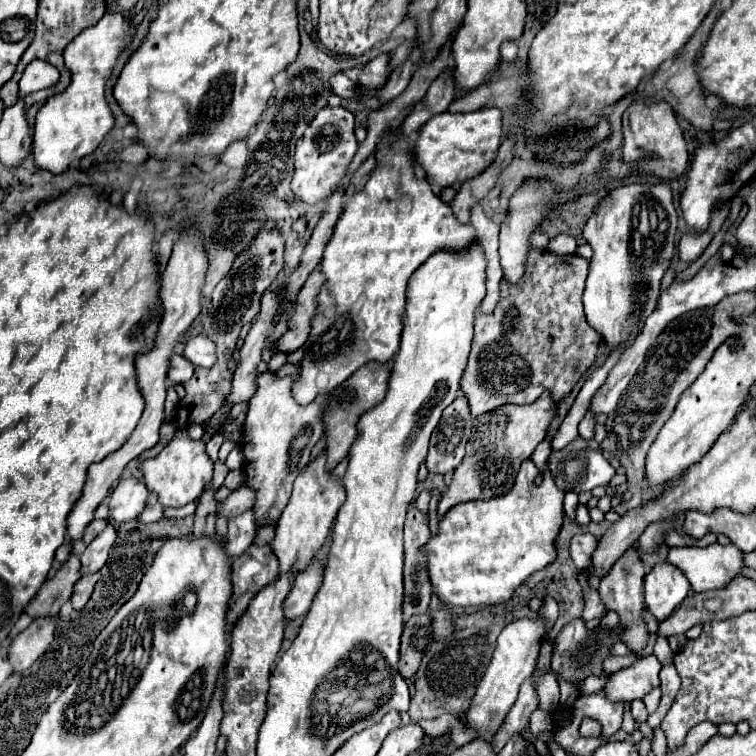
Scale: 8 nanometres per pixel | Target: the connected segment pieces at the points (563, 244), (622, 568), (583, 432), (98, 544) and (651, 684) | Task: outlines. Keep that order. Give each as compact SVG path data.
M560 233L554 239L550 239L546 251L554 253L554 255L568 255L568 253L576 253L576 247L578 247L578 243L574 237Z
M630 547L626 549L626 553L614 563L612 571L600 581L600 599L606 605L606 609L614 609L620 615L620 623L624 623L624 627L628 629L624 633L624 643L630 647L632 653L638 653L646 641L648 641L648 631L644 631L644 627L640 627L640 607L644 607L644 595L642 595L642 583L644 583L644 563L640 559L640 553Z
M586 411L586 415L578 423L578 433L584 441L590 441L590 439L594 439L594 429L596 429L596 413Z
M108 525L82 553L82 567L80 567L80 575L90 575L96 573L104 567L104 563L108 561L108 551L110 547L116 543L116 527Z
M654 655L640 657L632 667L620 669L606 677L604 693L612 701L630 703L634 699L644 699L654 687L660 685L658 673L662 665Z

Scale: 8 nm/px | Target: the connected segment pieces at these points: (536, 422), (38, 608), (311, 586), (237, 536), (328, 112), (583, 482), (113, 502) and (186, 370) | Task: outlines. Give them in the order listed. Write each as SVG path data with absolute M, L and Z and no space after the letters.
M546 393L538 397L532 405L502 405L476 417L472 439L468 441L466 447L464 463L454 471L452 483L448 485L448 491L442 495L438 503L440 517L458 503L474 499L490 499L508 493L514 485L520 463L530 459L536 445L546 437L548 425L554 415L556 405Z
M68 559L62 569L48 579L38 595L32 599L32 603L28 605L28 613L32 617L44 617L44 615L56 615L60 611L60 607L70 599L72 595L72 587L74 581L78 581L78 561Z
M314 559L304 571L300 571L294 579L294 587L288 595L288 599L284 601L284 615L286 621L292 621L300 615L306 615L320 585L322 585L322 575L324 575L324 563L320 563L318 559Z
M246 511L244 515L232 519L228 523L228 535L226 535L226 549L230 557L242 555L254 541L258 533L258 525L254 519L254 511Z
M328 105L320 109L296 143L294 175L290 183L296 199L308 201L308 205L316 205L316 201L326 201L328 197L332 197L352 163L356 149L358 143L354 137L354 115L344 107Z
M576 439L566 449L550 457L550 469L556 485L562 491L592 491L598 485L610 483L614 467L604 459L600 451L588 449L588 443Z
M122 477L110 495L110 517L120 525L138 519L144 511L148 499L148 489L142 481L134 477Z
M174 355L168 375L172 383L186 383L194 375L194 365L184 355Z

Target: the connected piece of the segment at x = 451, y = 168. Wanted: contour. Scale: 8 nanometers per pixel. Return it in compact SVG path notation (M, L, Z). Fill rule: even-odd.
M496 107L476 109L468 113L442 113L432 117L416 141L416 161L424 169L428 181L438 187L464 183L480 175L498 155L502 141L502 113Z

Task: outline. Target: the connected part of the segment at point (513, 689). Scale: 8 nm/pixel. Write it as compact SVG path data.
M518 619L500 633L498 637L498 647L492 655L492 661L482 677L482 681L476 687L476 693L470 701L470 709L466 711L466 727L474 731L474 739L486 739L490 741L494 733L502 727L508 711L512 709L518 689L524 683L526 677L532 675L534 663L538 657L540 641L544 635L544 623L540 619Z

